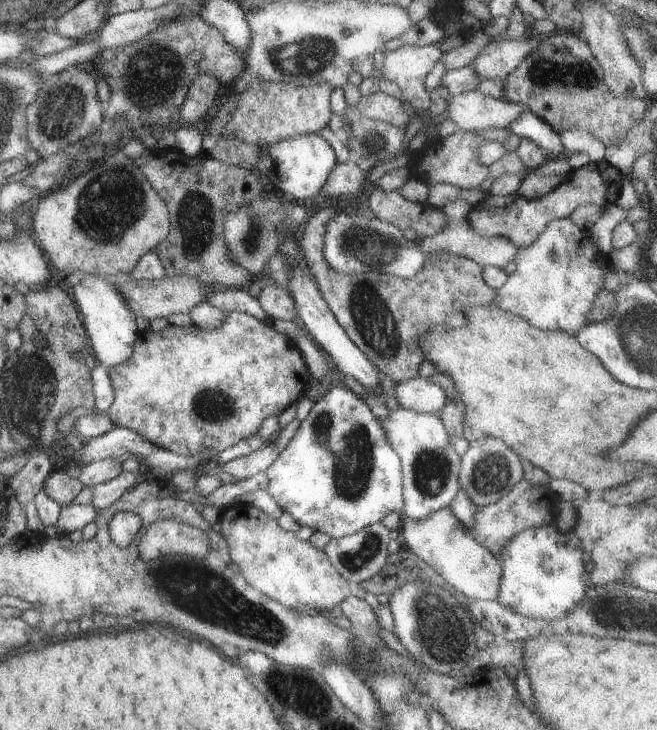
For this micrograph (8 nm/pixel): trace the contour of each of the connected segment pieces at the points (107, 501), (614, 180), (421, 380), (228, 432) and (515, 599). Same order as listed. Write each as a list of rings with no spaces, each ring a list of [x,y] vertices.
[[[139,470],[133,472],[121,472],[115,478],[96,484],[91,488],[91,505],[98,511],[107,508],[110,504],[113,504],[115,500],[127,492],[129,488],[133,488],[141,477]]]
[[[601,161],[597,164],[588,162],[571,170],[563,182],[539,198],[527,200],[516,195],[500,197],[487,195],[486,198],[472,206],[467,214],[467,226],[483,238],[501,237],[513,243],[516,248],[525,248],[541,234],[544,226],[555,219],[567,218],[575,208],[581,205],[608,207],[617,199],[621,181],[624,178],[615,167]]]
[[[413,377],[393,385],[393,397],[401,408],[419,413],[433,413],[446,400],[441,386],[429,382],[427,377]]]
[[[237,311],[226,313],[223,324],[213,330],[203,330],[193,324],[185,326],[185,328],[168,324],[161,331],[153,332],[145,329],[144,331],[138,332],[131,356],[122,363],[109,368],[107,370],[107,376],[109,376],[109,384],[111,384],[114,398],[104,413],[115,427],[135,430],[139,436],[143,437],[143,440],[151,442],[155,448],[169,450],[169,452],[175,452],[175,454],[183,456],[194,457],[201,454],[203,450],[211,450],[214,454],[217,454],[228,446],[239,442],[241,438],[247,438],[247,436],[255,434],[259,426],[261,426],[261,422],[267,416],[277,417],[287,407],[295,403],[300,396],[303,396],[303,390],[307,388],[309,378],[311,377],[307,372],[307,367],[305,366],[305,361],[300,350],[291,338],[275,332],[269,321],[260,321],[253,318],[253,316],[249,316],[249,314]]]
[[[554,524],[527,528],[515,534],[499,550],[497,560],[501,572],[495,601],[523,618],[563,618],[583,602],[583,594],[587,594],[587,588],[592,585],[583,566],[585,556],[579,538],[572,530],[559,532]]]

